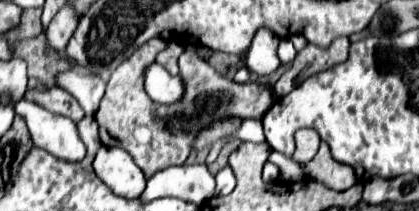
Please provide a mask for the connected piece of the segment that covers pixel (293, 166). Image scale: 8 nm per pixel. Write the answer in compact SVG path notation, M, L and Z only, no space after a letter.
M271 152L269 154L269 162L273 162L273 164L279 166L281 174L285 176L285 180L291 180L293 182L293 180L299 180L303 176L303 172L297 166L297 162L291 160L291 158L287 158L287 156L283 156L283 154L279 154L279 152Z

